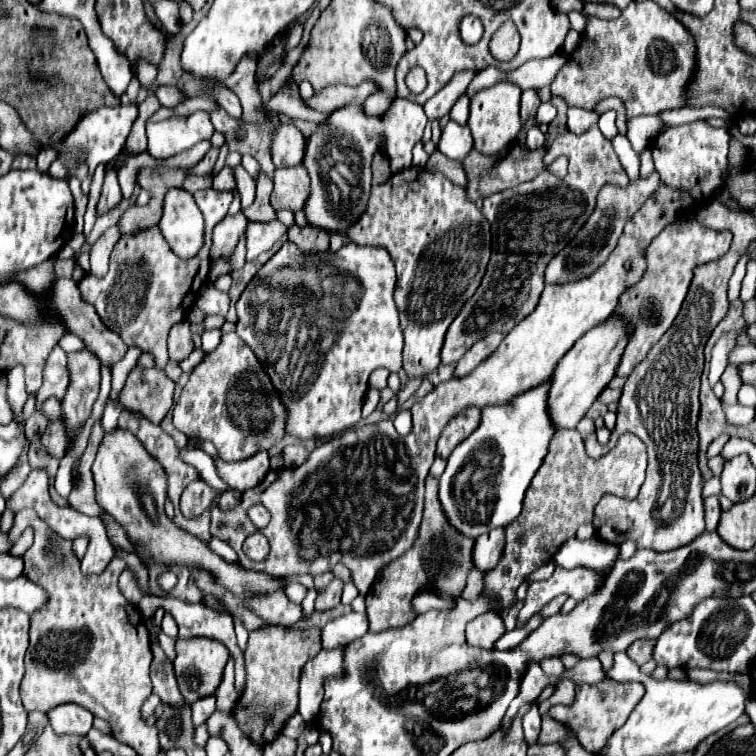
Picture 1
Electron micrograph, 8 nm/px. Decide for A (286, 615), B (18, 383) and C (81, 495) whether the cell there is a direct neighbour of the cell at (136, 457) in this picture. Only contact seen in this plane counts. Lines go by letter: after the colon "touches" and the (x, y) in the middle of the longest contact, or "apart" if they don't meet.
A: touches (270, 591)
B: apart
C: touches (92, 477)

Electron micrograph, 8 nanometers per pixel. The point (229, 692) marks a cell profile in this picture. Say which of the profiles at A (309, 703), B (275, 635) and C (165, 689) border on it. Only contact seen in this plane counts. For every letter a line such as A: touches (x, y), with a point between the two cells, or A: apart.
A: apart
B: touches (236, 703)
C: apart

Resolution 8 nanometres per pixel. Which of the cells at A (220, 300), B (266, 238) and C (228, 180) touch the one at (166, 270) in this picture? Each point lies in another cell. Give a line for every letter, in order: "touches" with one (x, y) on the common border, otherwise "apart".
A: touches (199, 292)
B: apart
C: touches (220, 190)

